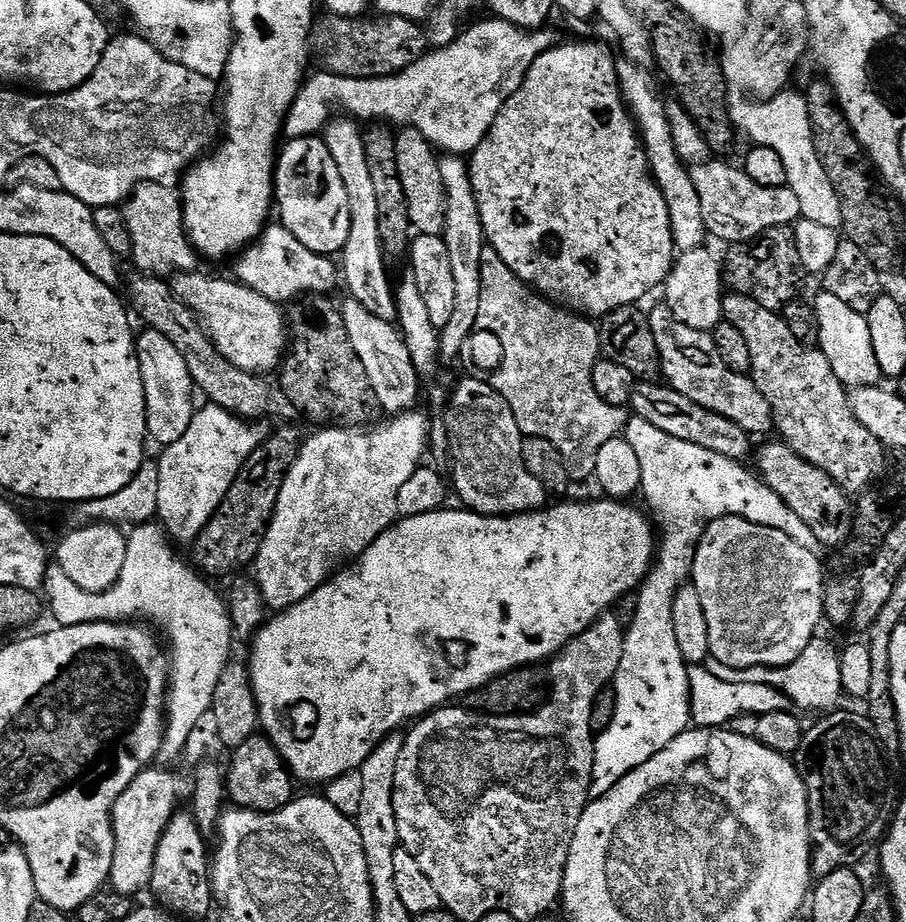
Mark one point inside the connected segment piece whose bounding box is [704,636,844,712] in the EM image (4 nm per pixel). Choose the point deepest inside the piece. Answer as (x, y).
(813, 681)

